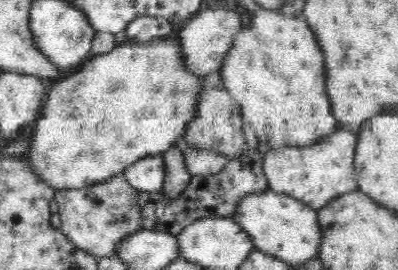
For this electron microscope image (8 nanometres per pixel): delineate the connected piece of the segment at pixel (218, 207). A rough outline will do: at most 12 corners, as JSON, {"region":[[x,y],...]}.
{"region":[[263,154],[191,175],[171,202],[139,192],[142,228],[178,235],[196,220],[233,216],[269,189]]}

